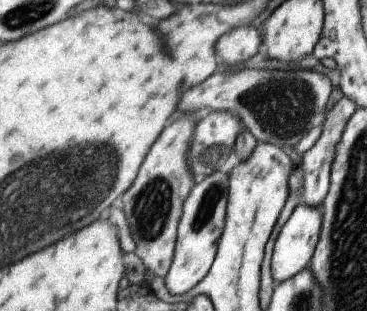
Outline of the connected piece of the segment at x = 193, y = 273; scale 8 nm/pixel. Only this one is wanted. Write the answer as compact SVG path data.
M216 171L206 180L199 182L190 193L179 226L177 254L170 267L165 284L170 294L190 292L201 280L204 280L214 264L219 242L227 223L227 204L230 196L231 176L229 173Z

